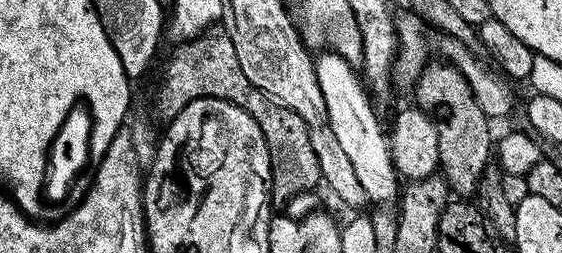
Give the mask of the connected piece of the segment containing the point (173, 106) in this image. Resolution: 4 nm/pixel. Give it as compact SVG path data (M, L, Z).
M212 27L204 31L204 33L199 33L196 37L191 38L190 41L180 41L174 46L175 50L171 53L171 58L167 61L167 66L163 69L163 78L159 81L159 90L155 93L155 117L154 120L160 123L166 123L174 119L179 112L185 107L189 107L189 103L193 103L197 99L202 97L212 97L213 99L221 99L222 101L228 101L233 103L237 107L241 107L250 115L250 117L255 120L257 127L261 127L261 135L265 135L265 143L269 147L269 155L271 156L271 200L276 206L283 205L286 206L293 198L302 193L310 193L316 187L315 184L320 184L321 181L321 167L317 167L317 155L313 155L313 146L309 143L309 129L305 127L305 119L301 119L301 115L297 115L297 111L289 111L289 107L284 105L278 105L276 101L271 100L271 98L266 97L262 91L257 87L253 87L253 83L249 83L249 79L245 79L245 71L241 71L241 63L237 63L237 51L233 51L233 43L229 39L226 28L223 27Z

